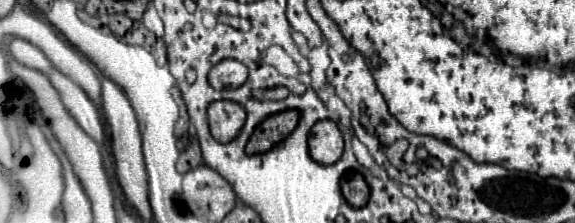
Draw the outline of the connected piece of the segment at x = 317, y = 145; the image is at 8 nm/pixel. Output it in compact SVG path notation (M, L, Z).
M320 120L312 126L308 136L308 150L318 164L328 166L338 162L342 156L342 148L344 140L334 120Z

